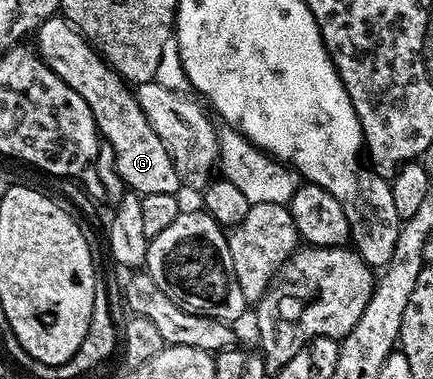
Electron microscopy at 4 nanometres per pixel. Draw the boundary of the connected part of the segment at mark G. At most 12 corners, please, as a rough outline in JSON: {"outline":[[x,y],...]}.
{"outline":[[66,18],[34,49],[93,112],[141,196],[182,185],[136,91]]}

